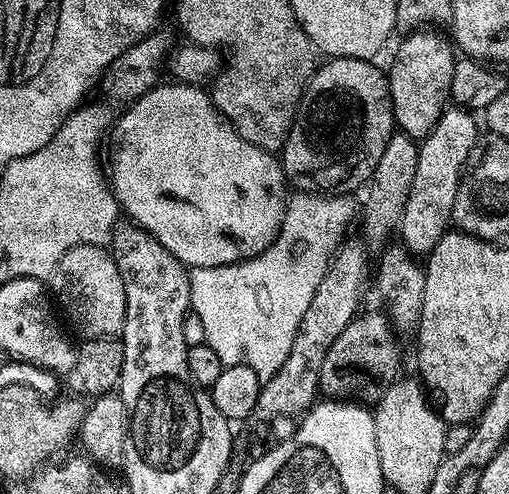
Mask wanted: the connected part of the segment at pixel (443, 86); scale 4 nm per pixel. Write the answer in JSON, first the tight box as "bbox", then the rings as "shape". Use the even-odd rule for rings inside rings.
{"bbox":[386,30,458,142],"shape":[[[417,30],[407,33],[392,60],[392,69],[389,67],[386,72],[396,128],[417,142],[431,134],[438,118],[450,104],[450,82],[454,82],[458,52],[453,41],[440,32],[443,31]]]}

